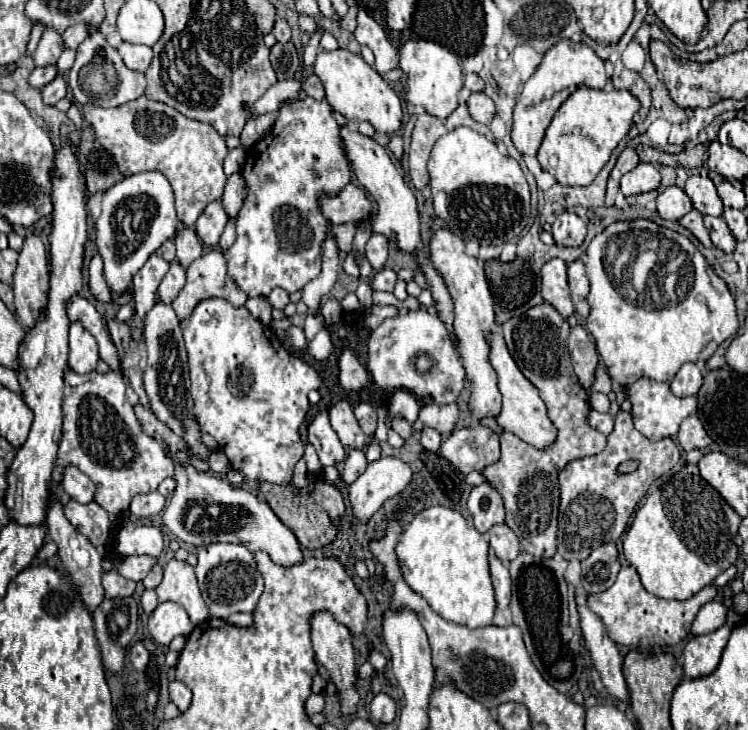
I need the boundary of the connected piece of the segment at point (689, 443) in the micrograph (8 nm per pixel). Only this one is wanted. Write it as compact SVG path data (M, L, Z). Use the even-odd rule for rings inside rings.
M696 414L688 416L682 424L680 424L680 432L678 432L678 444L688 452L688 450L694 450L694 448L708 448L710 444L710 438L700 422L700 418Z

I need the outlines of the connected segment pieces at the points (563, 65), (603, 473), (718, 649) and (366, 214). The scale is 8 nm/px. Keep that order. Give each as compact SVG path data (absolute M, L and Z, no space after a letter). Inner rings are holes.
M560 40L554 44L542 58L538 70L524 82L524 88L516 100L514 108L514 126L512 126L512 142L516 150L524 156L536 156L538 146L542 142L544 130L548 128L552 116L560 108L560 104L578 88L578 86L590 86L590 88L606 88L608 78L604 72L604 62L594 54L592 48L588 48L584 42L572 42L572 40Z
M618 412L616 416L616 424L612 434L608 436L608 446L604 452L590 456L590 458L582 458L582 460L574 460L572 464L568 464L560 476L560 516L558 516L558 554L564 560L584 560L590 556L592 550L596 550L602 544L608 542L616 542L622 532L628 526L628 518L632 516L632 512L636 510L636 504L644 498L644 494L648 492L648 488L666 472L670 472L680 460L680 450L672 440L660 440L660 442L652 442L644 436L640 436L640 432L636 432L634 424L632 424L632 416L628 412ZM628 460L636 460L638 468L630 474L622 474L618 472L618 466L622 462Z
M724 624L718 630L704 634L704 636L696 636L686 644L684 654L682 654L686 678L708 676L716 670L722 650L730 638L730 632L732 632L732 628L728 624Z
M348 184L344 192L338 196L330 198L324 196L320 200L324 216L336 226L336 224L346 224L346 222L364 222L370 218L372 202L368 200L366 192L354 184Z

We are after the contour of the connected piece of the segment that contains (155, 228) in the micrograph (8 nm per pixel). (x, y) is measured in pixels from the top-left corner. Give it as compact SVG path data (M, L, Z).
M140 172L126 176L104 192L102 212L96 220L96 244L98 254L104 260L104 278L112 292L122 294L132 276L144 266L144 262L176 234L176 210L174 194L168 178L160 172Z

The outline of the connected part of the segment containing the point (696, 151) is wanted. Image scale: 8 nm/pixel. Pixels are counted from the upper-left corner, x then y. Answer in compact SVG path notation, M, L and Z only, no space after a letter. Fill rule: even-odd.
M699 144L692 149L683 150L678 155L678 165L684 168L701 167L707 158L707 148L703 144Z

